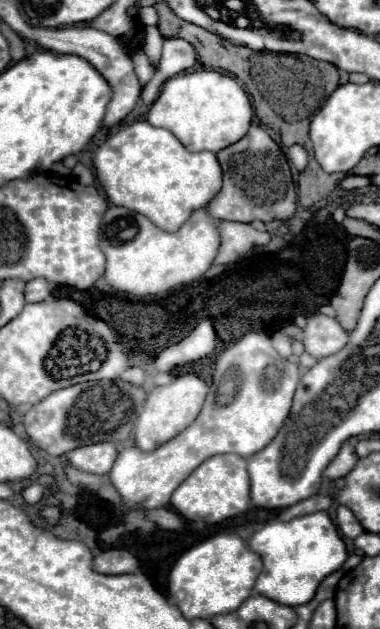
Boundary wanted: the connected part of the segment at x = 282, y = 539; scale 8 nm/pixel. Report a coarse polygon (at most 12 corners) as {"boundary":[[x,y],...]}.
{"boundary":[[327,512],[249,538],[261,596],[307,604],[347,560]]}

